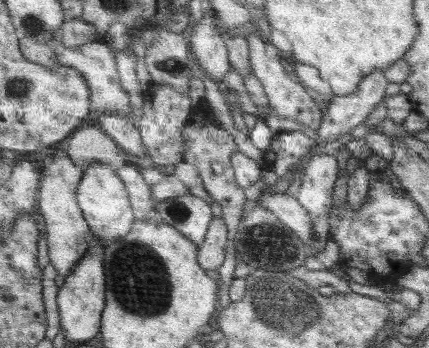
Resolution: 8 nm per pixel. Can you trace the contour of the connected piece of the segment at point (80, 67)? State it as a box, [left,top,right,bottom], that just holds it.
[52,33,132,120]

